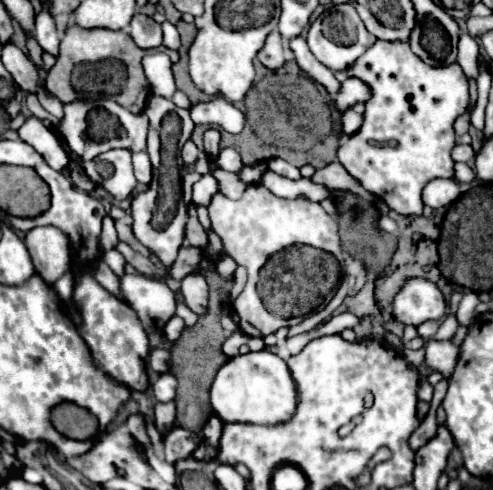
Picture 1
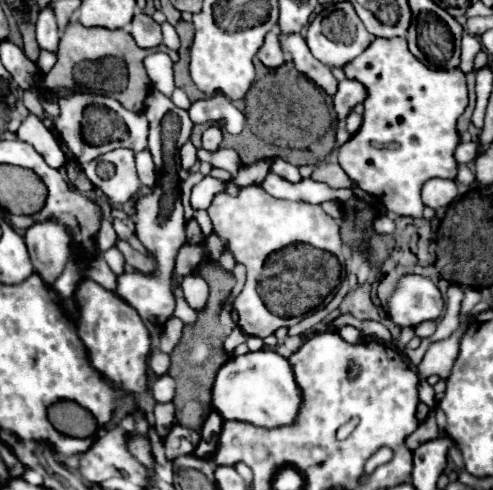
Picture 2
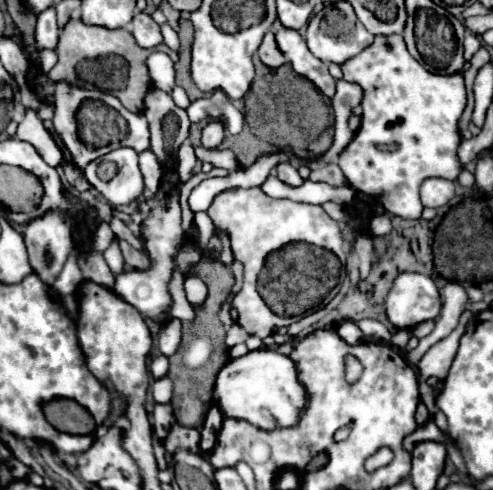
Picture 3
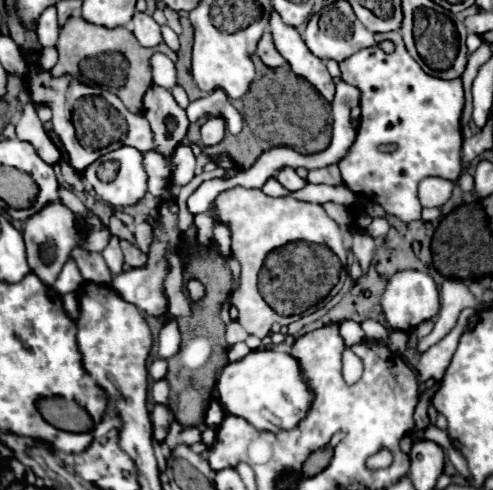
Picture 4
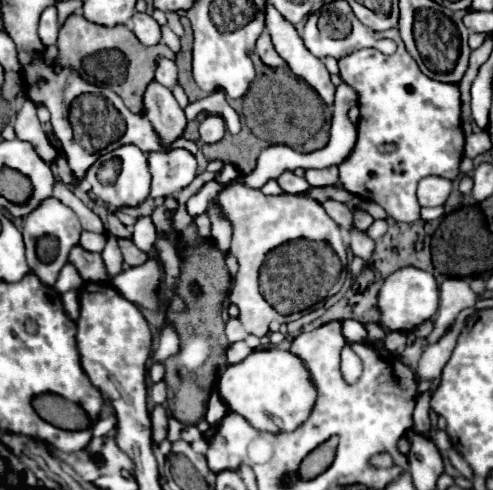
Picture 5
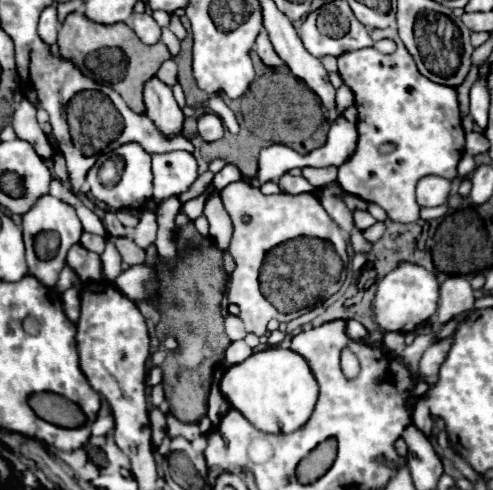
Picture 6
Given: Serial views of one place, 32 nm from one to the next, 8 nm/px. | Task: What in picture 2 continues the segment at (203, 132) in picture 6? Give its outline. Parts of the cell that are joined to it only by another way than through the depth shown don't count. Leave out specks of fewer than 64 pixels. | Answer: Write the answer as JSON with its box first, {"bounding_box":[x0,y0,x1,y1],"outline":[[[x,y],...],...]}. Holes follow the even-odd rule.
{"bounding_box":[202,126,222,152],"outline":[[[210,126],[204,136],[202,136],[202,142],[204,142],[204,150],[208,152],[216,152],[220,142],[222,142],[222,130],[216,128],[216,126]]]}

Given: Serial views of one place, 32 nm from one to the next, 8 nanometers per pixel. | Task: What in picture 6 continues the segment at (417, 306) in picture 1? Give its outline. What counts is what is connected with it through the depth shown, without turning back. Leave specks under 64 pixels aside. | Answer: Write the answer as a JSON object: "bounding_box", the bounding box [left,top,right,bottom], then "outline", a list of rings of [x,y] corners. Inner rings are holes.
{"bounding_box":[372,264,438,332],"outline":[[[400,264],[390,274],[386,274],[380,284],[372,304],[374,322],[384,332],[414,332],[422,326],[438,308],[438,280],[432,272],[418,264]]]}

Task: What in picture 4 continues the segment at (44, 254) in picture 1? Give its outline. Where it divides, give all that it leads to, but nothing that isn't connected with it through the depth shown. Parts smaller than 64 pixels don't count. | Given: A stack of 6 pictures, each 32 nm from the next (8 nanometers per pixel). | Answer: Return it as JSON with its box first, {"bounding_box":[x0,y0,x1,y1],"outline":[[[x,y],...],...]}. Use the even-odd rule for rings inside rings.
{"bounding_box":[22,204,80,286],"outline":[[[50,204],[50,206],[46,206],[42,212],[30,216],[30,218],[24,222],[24,232],[22,232],[22,234],[24,234],[26,252],[28,252],[28,264],[30,264],[32,272],[34,272],[38,278],[42,278],[44,284],[52,286],[52,284],[56,282],[62,266],[66,264],[72,248],[78,246],[80,226],[78,226],[76,214],[74,214],[70,208],[62,206],[62,204]],[[46,242],[50,242],[50,244],[54,246],[54,260],[48,262],[48,264],[42,262],[42,258],[40,258],[40,246],[46,244]]]}

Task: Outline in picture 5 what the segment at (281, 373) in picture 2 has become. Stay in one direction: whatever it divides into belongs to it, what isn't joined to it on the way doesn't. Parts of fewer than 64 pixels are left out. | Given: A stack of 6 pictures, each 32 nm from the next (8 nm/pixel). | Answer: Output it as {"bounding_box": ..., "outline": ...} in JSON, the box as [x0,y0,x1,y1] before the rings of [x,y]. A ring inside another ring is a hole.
{"bounding_box":[216,350,316,432],"outline":[[[254,350],[238,364],[230,364],[218,378],[216,390],[230,412],[244,416],[256,430],[292,432],[312,412],[316,388],[302,360],[286,350]]]}

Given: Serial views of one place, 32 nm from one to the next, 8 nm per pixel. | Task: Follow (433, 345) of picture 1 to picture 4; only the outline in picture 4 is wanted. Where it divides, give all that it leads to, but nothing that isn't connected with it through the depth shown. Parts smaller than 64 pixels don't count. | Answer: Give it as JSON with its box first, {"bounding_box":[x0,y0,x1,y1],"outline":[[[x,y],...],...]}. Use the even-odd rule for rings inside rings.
{"bounding_box":[416,308,474,382],"outline":[[[470,308],[464,310],[464,312],[460,314],[460,320],[458,320],[456,328],[454,328],[446,338],[442,338],[438,344],[434,344],[432,348],[428,348],[428,350],[420,356],[418,366],[416,366],[416,370],[418,370],[418,380],[420,380],[420,382],[426,382],[428,378],[436,378],[436,380],[442,380],[442,378],[444,378],[444,372],[446,372],[446,368],[448,368],[448,364],[450,364],[454,352],[456,352],[456,344],[458,344],[462,332],[464,332],[464,328],[466,328],[466,322],[468,322],[468,318],[470,318],[472,314],[474,314],[474,310],[470,310]]]}

